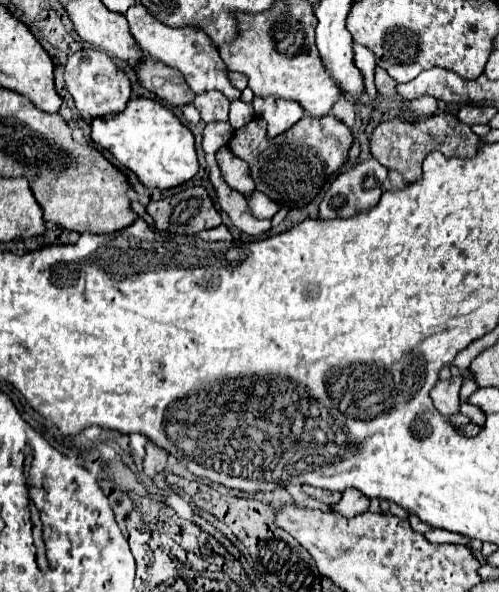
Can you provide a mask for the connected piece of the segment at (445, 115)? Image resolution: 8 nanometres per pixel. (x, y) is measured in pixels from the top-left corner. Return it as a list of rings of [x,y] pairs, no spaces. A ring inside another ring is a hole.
[[[442,112],[428,120],[418,120],[418,122],[404,122],[404,120],[382,122],[376,126],[370,140],[372,156],[388,170],[400,172],[408,184],[414,184],[422,178],[422,162],[430,152],[438,150],[446,158],[452,158],[452,156],[472,158],[474,154],[478,154],[480,146],[482,146],[480,136],[476,136],[468,124],[460,122],[458,116],[450,112]]]

